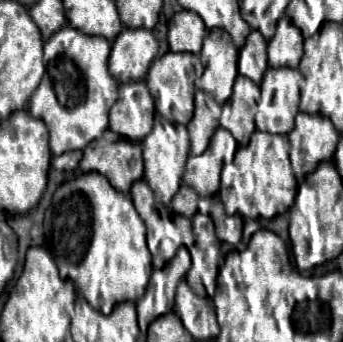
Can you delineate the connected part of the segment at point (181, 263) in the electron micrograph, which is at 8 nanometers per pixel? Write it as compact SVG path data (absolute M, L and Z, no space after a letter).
M185 246L179 248L179 252L175 254L175 258L167 264L167 290L171 290L171 302L175 300L175 290L177 284L185 278L187 270L191 266L191 256L189 250Z

